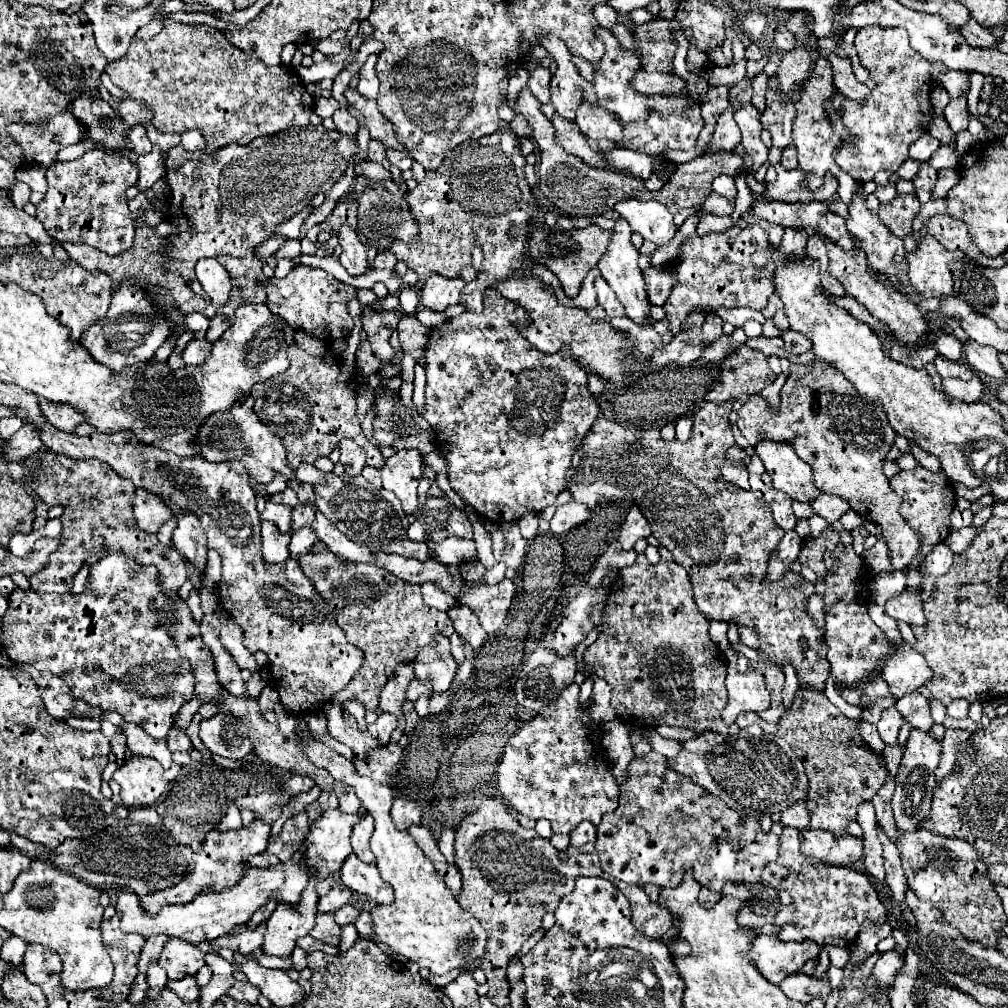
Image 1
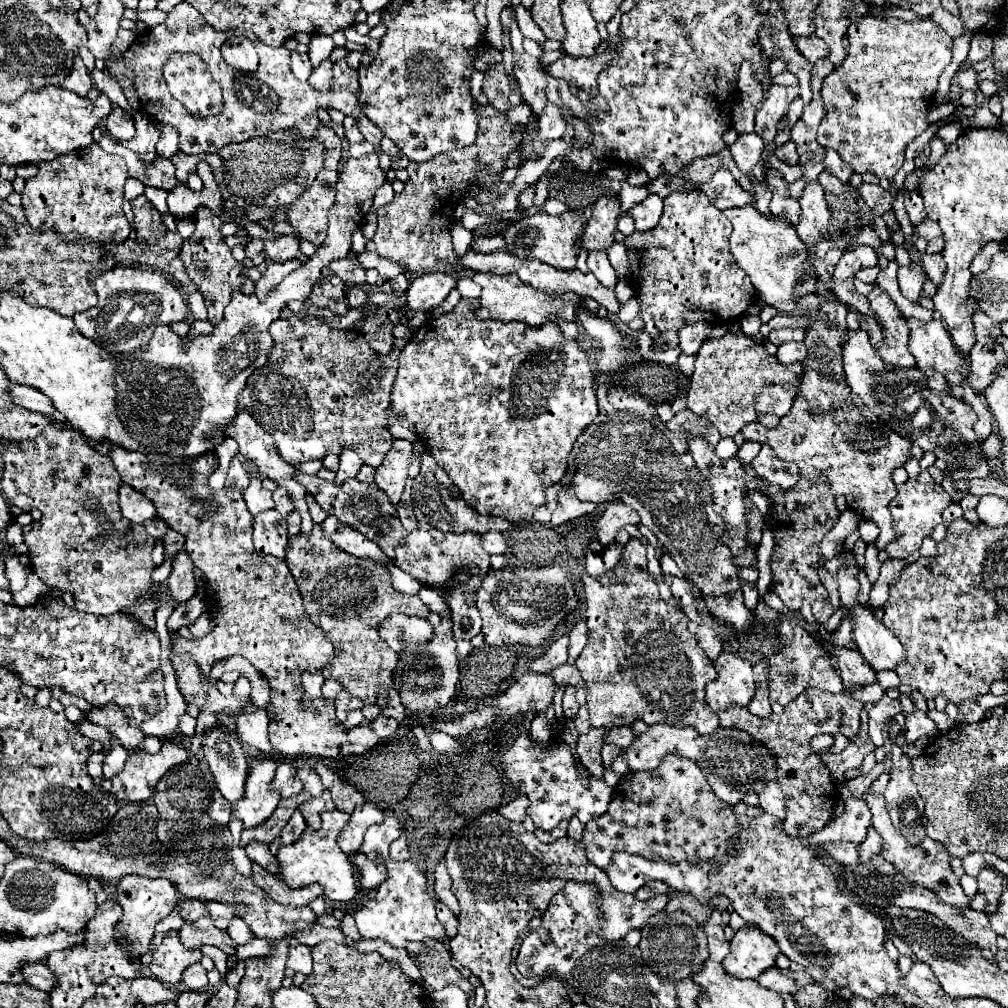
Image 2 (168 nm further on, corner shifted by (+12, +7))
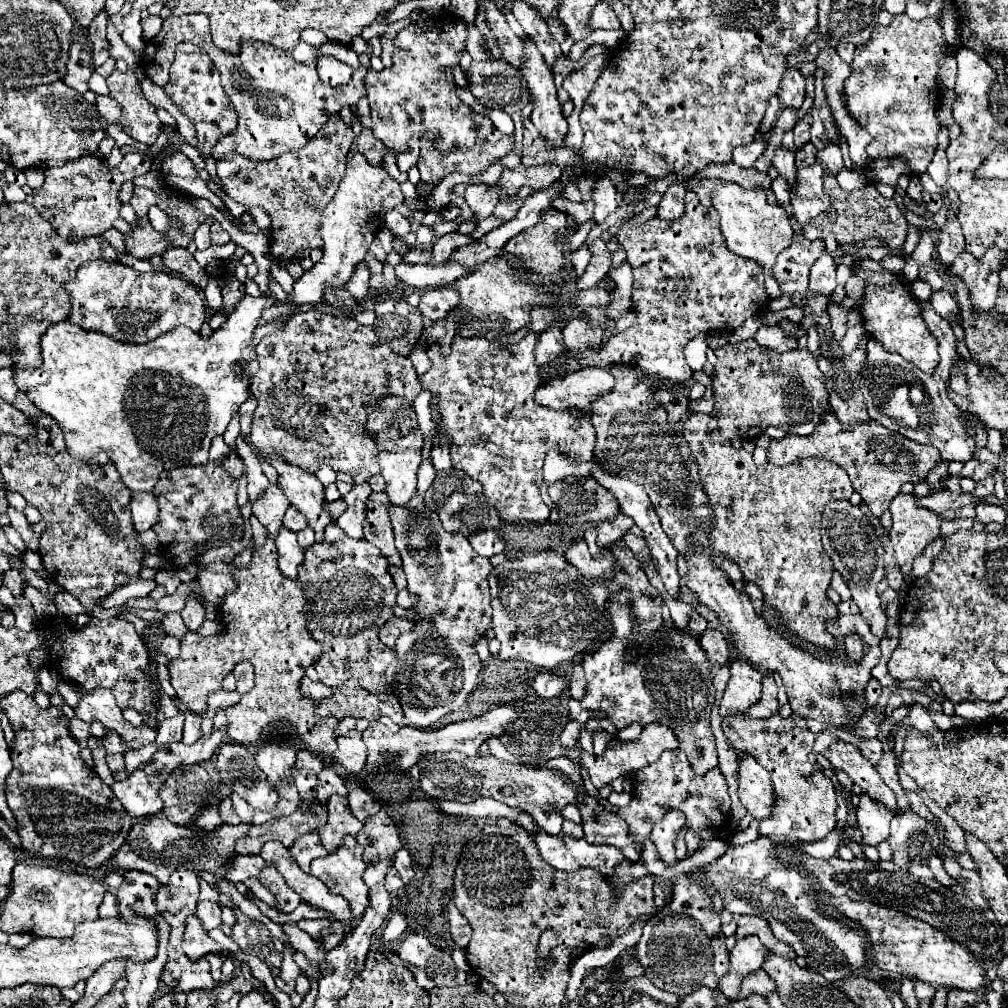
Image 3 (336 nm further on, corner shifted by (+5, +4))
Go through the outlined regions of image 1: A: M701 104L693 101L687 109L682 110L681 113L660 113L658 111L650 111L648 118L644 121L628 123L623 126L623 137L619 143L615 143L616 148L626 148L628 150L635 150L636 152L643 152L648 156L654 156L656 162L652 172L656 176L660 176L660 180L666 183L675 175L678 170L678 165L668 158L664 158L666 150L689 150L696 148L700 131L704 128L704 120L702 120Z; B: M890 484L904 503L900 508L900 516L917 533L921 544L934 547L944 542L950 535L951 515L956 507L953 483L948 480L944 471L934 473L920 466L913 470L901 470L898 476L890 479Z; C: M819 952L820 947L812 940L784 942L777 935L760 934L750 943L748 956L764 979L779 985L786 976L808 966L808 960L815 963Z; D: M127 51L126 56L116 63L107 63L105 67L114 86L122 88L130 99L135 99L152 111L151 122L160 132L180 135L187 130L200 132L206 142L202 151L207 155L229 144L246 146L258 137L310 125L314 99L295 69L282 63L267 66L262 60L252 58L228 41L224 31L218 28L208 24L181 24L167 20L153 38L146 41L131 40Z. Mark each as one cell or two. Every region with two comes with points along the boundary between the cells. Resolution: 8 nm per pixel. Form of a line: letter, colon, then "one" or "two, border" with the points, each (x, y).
A: one
B: one
C: one
D: one

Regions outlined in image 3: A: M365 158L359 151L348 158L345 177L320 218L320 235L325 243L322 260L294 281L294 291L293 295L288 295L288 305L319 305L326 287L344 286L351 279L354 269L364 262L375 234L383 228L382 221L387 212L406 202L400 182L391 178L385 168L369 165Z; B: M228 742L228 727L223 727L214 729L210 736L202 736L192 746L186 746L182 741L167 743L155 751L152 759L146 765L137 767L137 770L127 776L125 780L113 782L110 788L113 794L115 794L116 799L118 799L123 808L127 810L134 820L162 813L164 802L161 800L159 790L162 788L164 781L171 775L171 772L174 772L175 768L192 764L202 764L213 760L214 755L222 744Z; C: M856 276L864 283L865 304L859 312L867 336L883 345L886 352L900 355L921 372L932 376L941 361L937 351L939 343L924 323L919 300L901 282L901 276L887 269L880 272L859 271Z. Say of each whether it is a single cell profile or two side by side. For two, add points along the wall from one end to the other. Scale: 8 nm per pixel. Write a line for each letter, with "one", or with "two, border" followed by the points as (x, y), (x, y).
A: one
B: one
C: one

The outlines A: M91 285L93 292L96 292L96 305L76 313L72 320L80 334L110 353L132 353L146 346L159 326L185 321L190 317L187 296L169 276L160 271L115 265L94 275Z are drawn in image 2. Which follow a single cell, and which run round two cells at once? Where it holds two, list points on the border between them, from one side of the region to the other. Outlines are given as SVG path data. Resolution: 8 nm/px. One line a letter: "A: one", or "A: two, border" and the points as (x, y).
A: one

